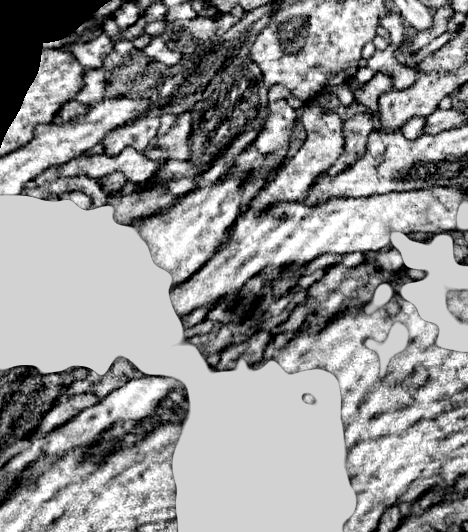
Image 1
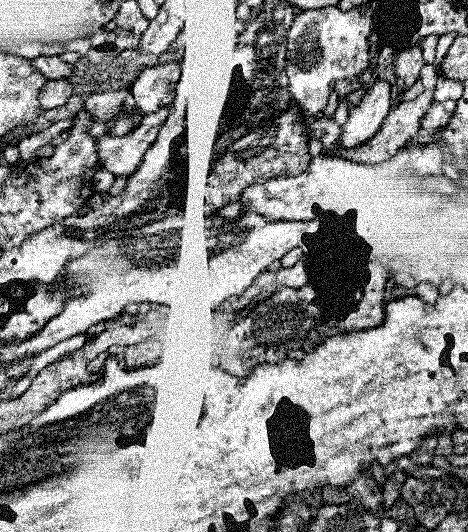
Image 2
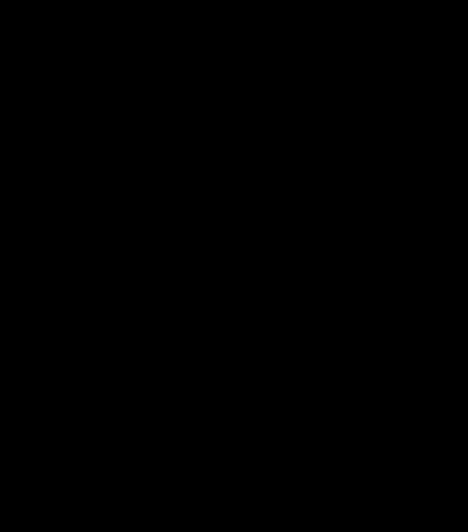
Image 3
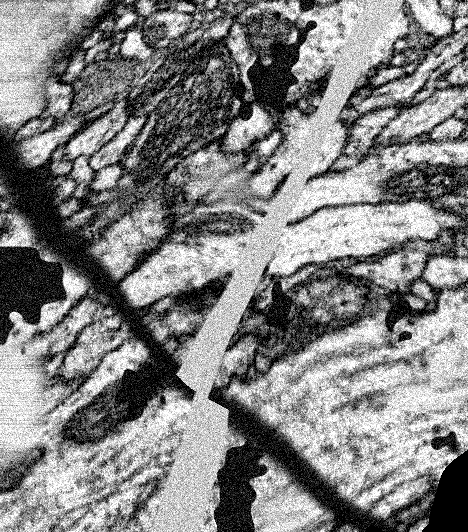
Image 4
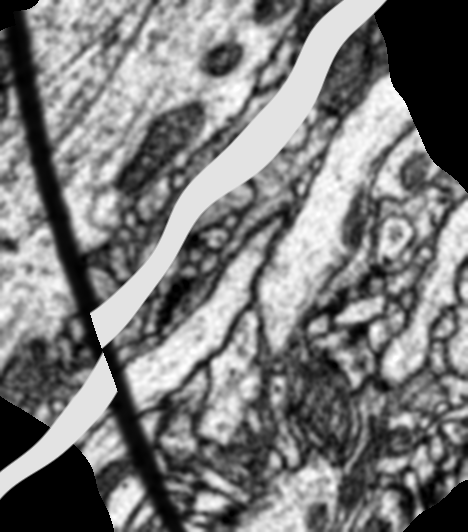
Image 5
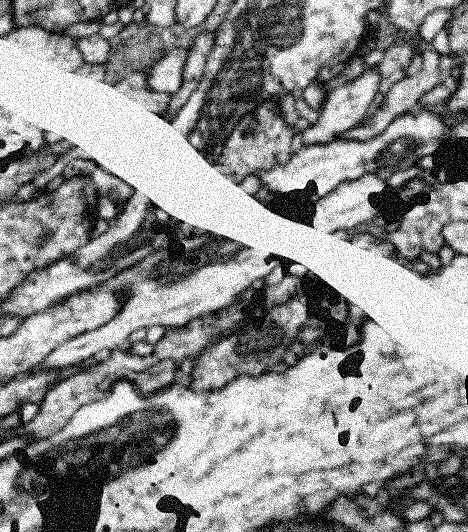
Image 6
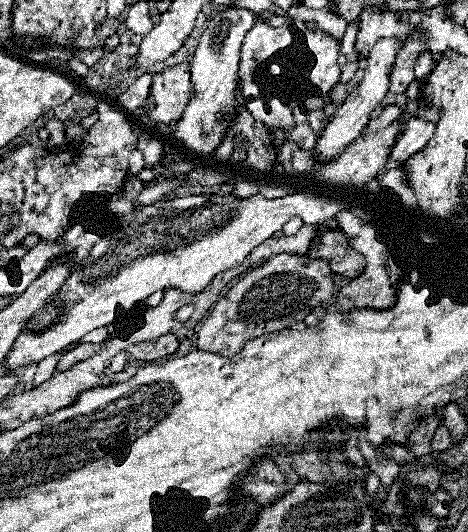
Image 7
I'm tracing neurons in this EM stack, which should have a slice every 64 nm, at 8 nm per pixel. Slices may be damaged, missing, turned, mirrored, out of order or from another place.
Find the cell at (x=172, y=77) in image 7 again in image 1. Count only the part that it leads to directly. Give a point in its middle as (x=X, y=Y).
(x=137, y=134)

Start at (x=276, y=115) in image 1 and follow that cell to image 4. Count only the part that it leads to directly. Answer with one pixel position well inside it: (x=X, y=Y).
(x=255, y=124)

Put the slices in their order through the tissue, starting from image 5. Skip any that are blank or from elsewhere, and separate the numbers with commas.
5, 1, 4, 6, 2, 7

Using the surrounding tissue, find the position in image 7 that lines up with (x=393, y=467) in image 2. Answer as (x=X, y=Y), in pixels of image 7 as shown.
(x=387, y=462)

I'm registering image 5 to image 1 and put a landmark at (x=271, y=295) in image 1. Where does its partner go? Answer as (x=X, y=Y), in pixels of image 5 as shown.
(x=184, y=277)

